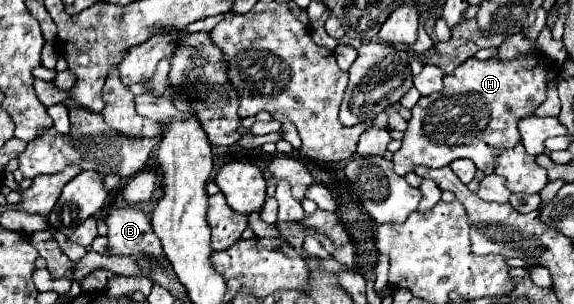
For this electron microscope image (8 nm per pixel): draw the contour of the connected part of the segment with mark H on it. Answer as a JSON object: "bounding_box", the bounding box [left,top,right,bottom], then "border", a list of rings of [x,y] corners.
{"bounding_box":[393,54,557,174],"border":[[[519,54],[509,62],[497,58],[473,58],[463,62],[455,72],[443,78],[443,92],[423,96],[415,104],[413,116],[407,122],[403,146],[393,154],[395,170],[409,172],[415,166],[441,168],[455,158],[469,158],[479,170],[491,174],[497,156],[521,142],[517,124],[531,116],[545,100],[551,74],[557,74],[557,66],[543,54]]]}

